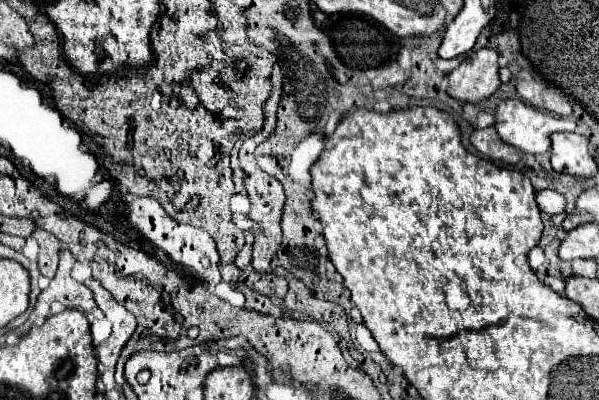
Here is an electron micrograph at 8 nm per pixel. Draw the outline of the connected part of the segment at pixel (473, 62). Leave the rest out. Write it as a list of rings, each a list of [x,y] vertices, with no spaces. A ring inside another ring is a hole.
[[[492,47],[468,53],[468,57],[448,73],[448,95],[466,103],[478,103],[490,97],[500,87],[498,57],[500,53]]]

